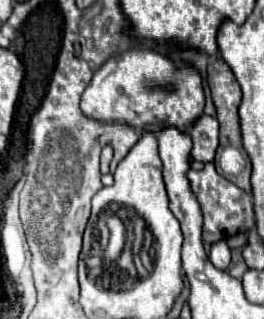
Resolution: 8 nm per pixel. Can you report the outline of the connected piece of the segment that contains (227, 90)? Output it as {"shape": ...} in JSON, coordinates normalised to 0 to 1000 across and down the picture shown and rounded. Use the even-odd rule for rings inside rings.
{"shape":[[[818,188],[803,219],[788,219],[788,270],[803,288],[811,332],[826,345],[833,382],[833,464],[864,451],[917,470],[909,433],[909,382],[902,382],[902,326],[909,326],[909,263],[894,257],[879,219],[856,207],[848,188]]]}

